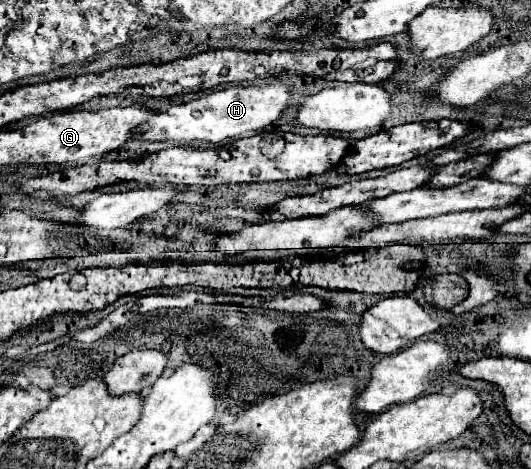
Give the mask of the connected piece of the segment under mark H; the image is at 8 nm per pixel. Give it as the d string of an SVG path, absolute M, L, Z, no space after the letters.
M274 83L264 87L228 87L222 91L206 93L190 103L174 105L166 109L164 113L152 115L146 123L140 123L134 129L136 141L174 141L180 143L180 147L192 145L192 143L210 143L214 147L224 145L228 139L242 137L246 131L264 131L268 129L280 113L286 109L290 99L290 91L286 83Z

